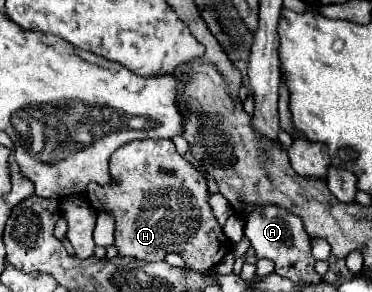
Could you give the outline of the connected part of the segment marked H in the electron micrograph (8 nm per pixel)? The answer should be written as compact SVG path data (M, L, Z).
M130 141L110 157L110 169L118 183L110 187L90 183L86 199L98 211L112 211L120 255L138 261L162 261L168 253L178 253L190 269L206 273L230 253L230 241L208 203L206 175L178 155L172 141Z

